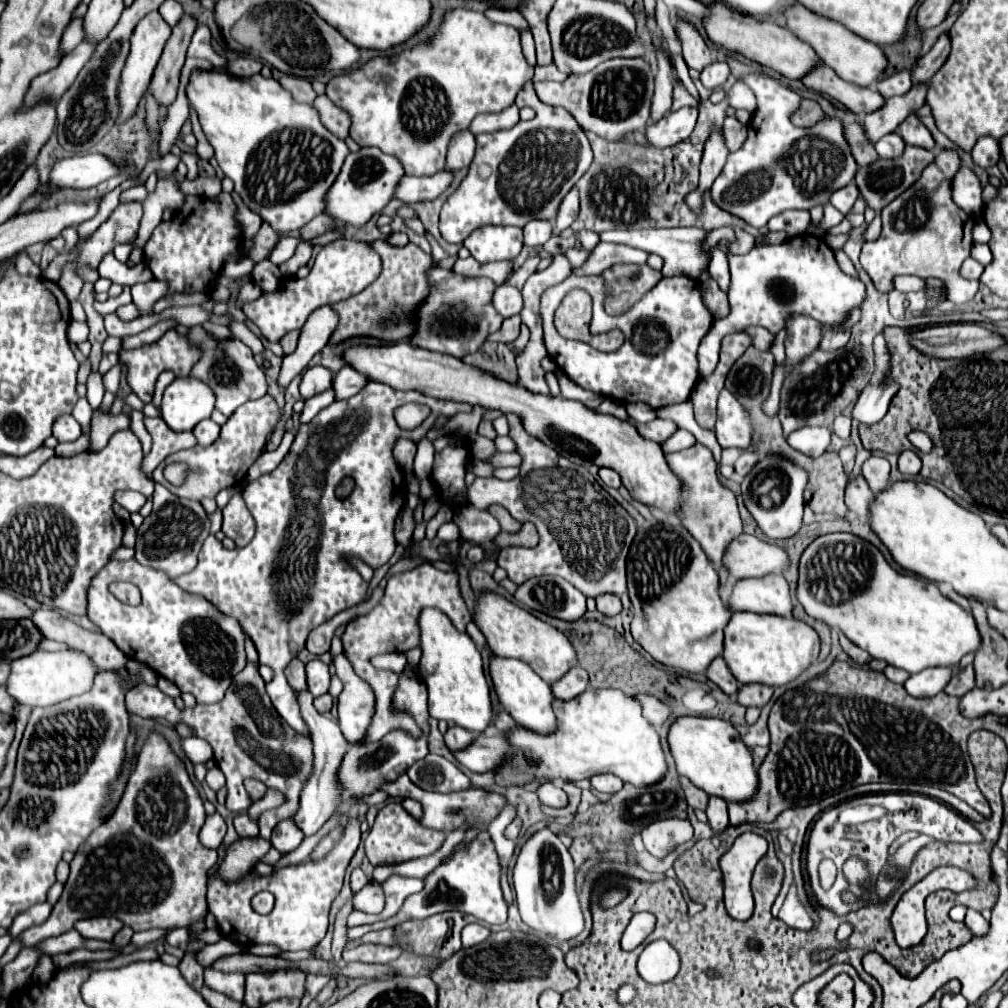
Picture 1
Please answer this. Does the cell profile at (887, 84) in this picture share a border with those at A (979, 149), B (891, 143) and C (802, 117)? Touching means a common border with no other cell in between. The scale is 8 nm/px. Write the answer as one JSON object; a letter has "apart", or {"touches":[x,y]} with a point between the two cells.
{"A":"apart","B":"apart","C":"apart"}

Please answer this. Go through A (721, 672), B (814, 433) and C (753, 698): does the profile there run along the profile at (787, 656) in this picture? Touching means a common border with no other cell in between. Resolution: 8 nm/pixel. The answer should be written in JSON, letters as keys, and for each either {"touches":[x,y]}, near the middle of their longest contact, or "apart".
{"A":{"touches":[730,670]},"B":"apart","C":{"touches":[757,682]}}

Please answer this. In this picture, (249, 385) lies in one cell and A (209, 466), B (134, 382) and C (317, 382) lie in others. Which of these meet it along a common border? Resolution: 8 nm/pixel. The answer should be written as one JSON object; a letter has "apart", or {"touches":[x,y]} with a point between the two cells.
{"A":{"touches":[248,401]},"B":{"touches":[197,346]},"C":"apart"}

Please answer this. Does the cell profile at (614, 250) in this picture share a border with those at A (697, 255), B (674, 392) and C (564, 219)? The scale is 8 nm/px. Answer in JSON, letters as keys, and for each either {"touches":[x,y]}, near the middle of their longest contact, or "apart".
{"A":{"touches":[626,244]},"B":{"touches":[586,275]},"C":"apart"}

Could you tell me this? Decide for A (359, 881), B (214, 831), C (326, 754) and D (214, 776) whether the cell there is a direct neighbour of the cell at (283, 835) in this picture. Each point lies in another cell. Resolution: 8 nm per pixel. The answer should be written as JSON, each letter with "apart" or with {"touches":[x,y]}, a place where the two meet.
{"A":"apart","B":"apart","C":{"touches":[298,826]},"D":"apart"}

